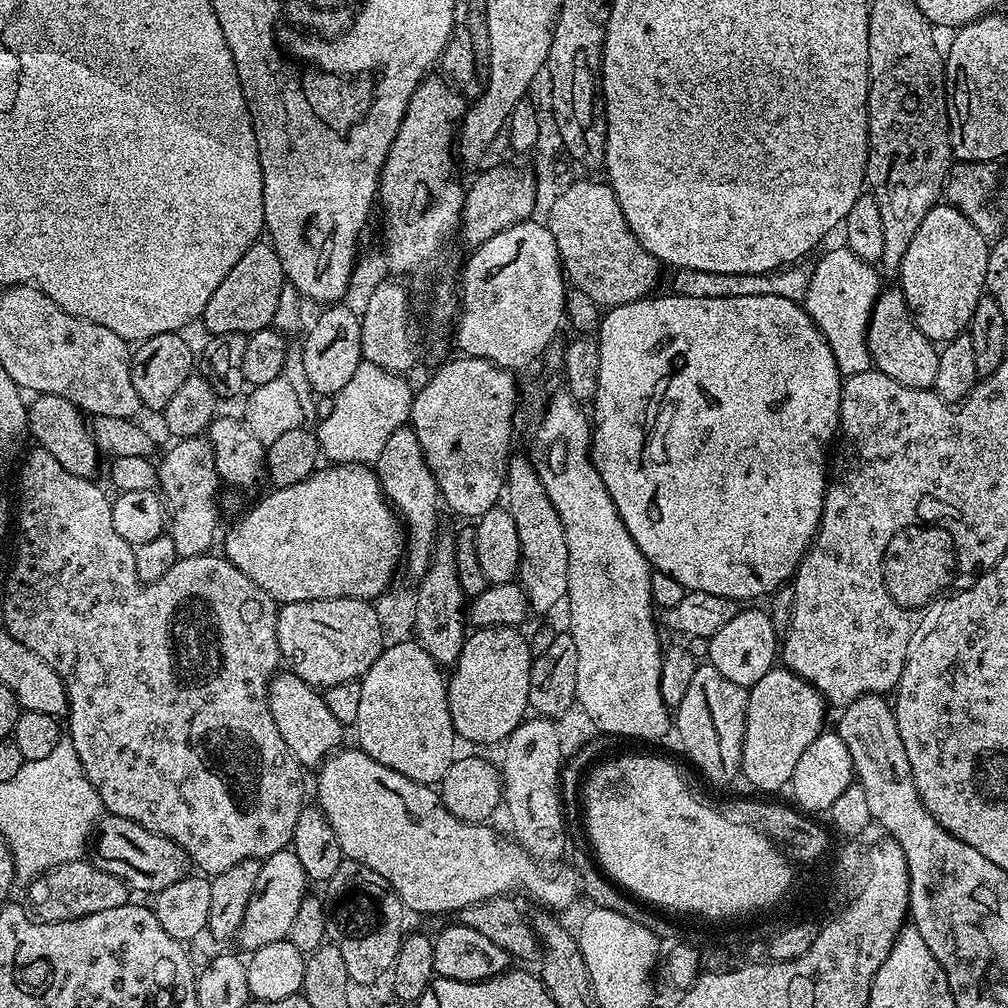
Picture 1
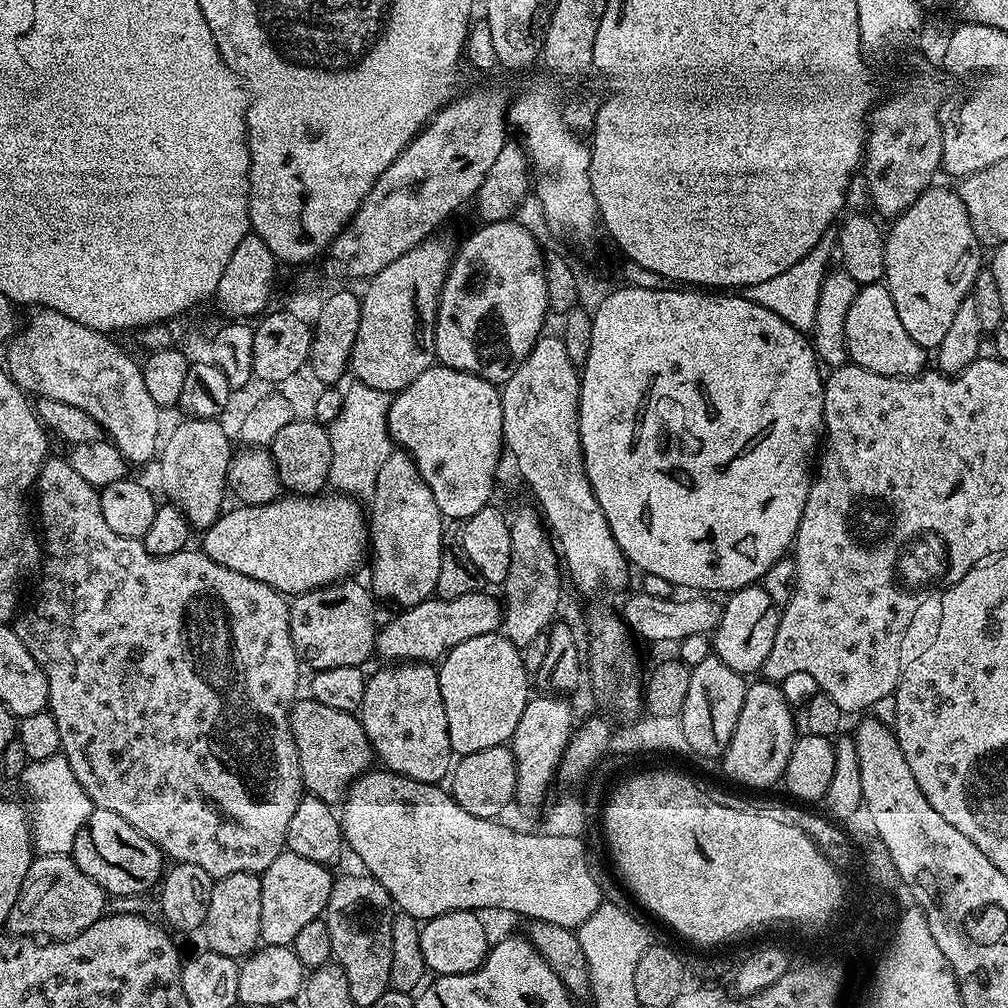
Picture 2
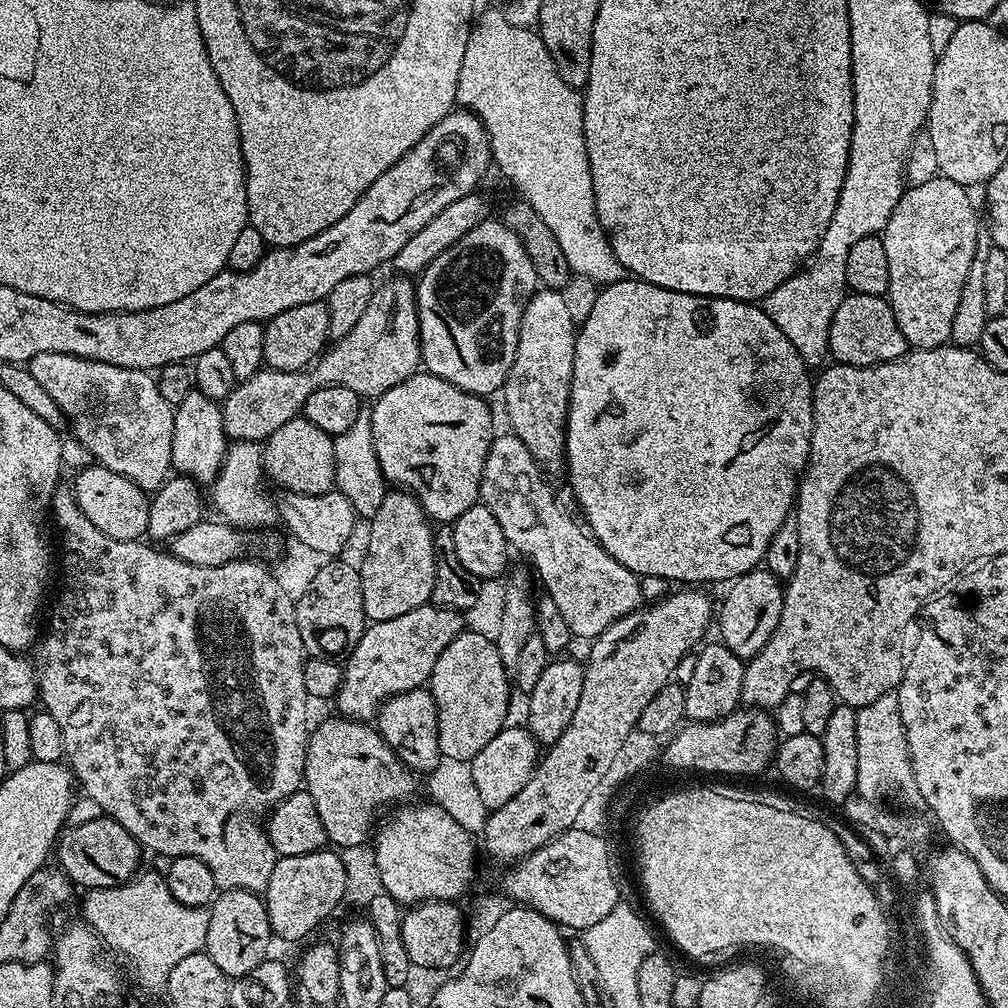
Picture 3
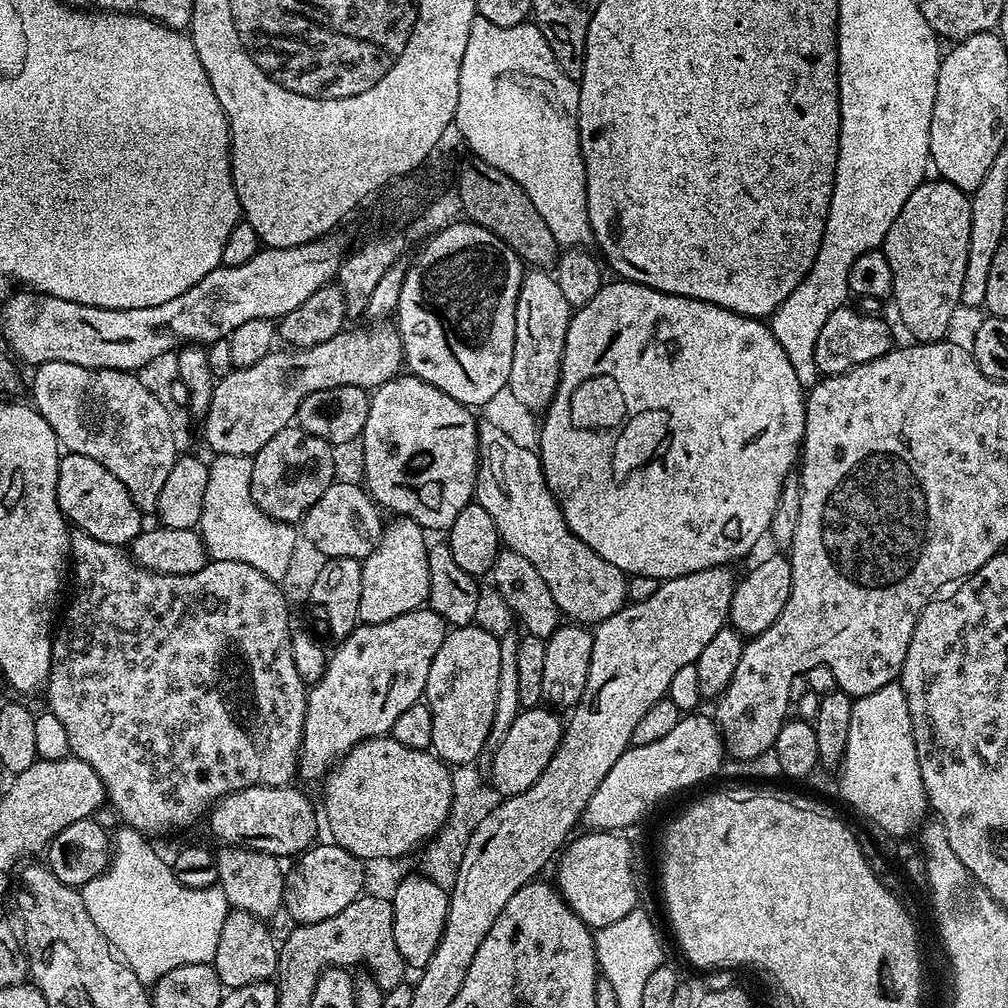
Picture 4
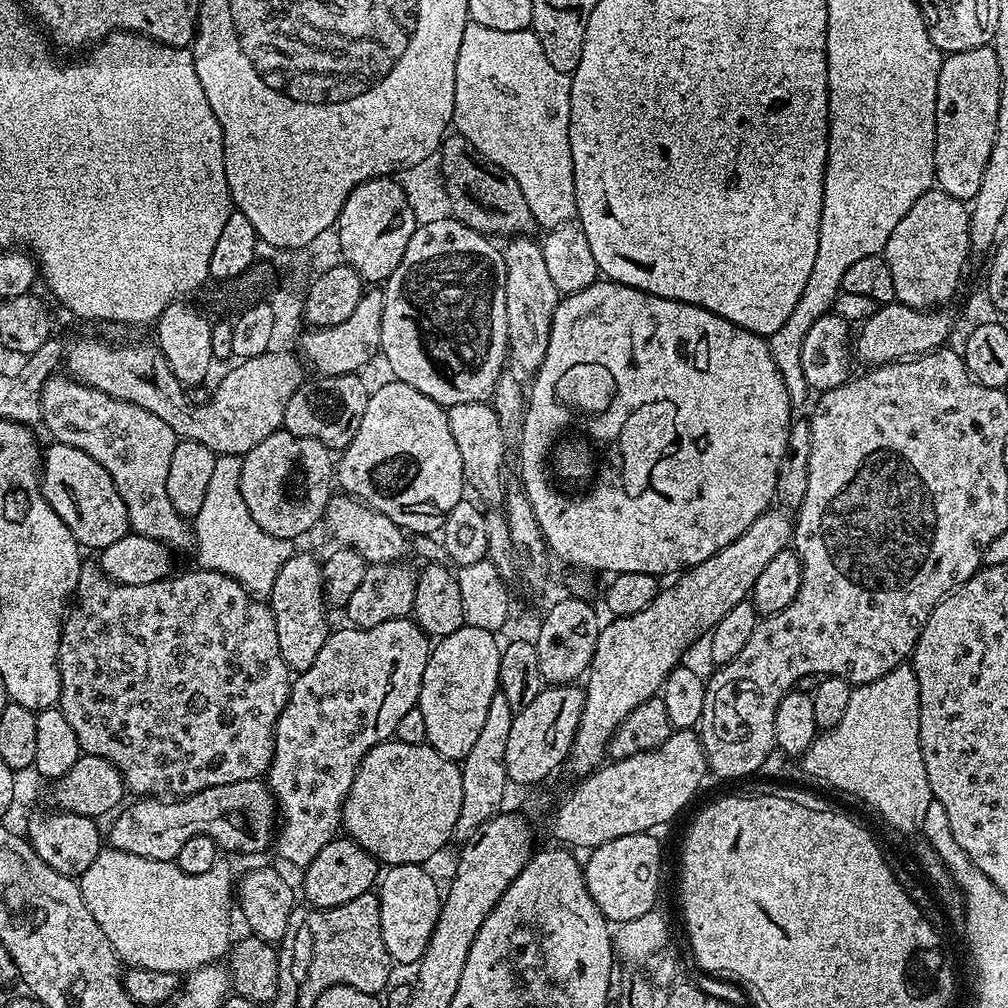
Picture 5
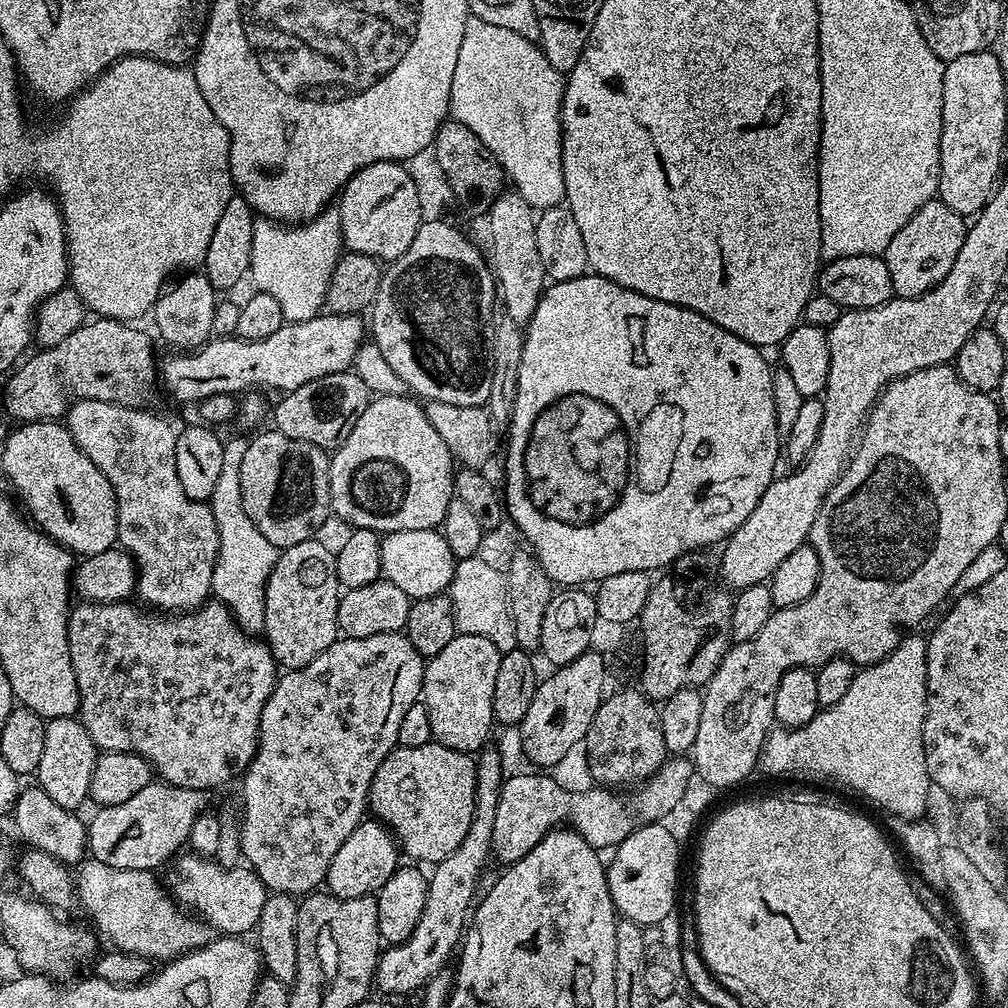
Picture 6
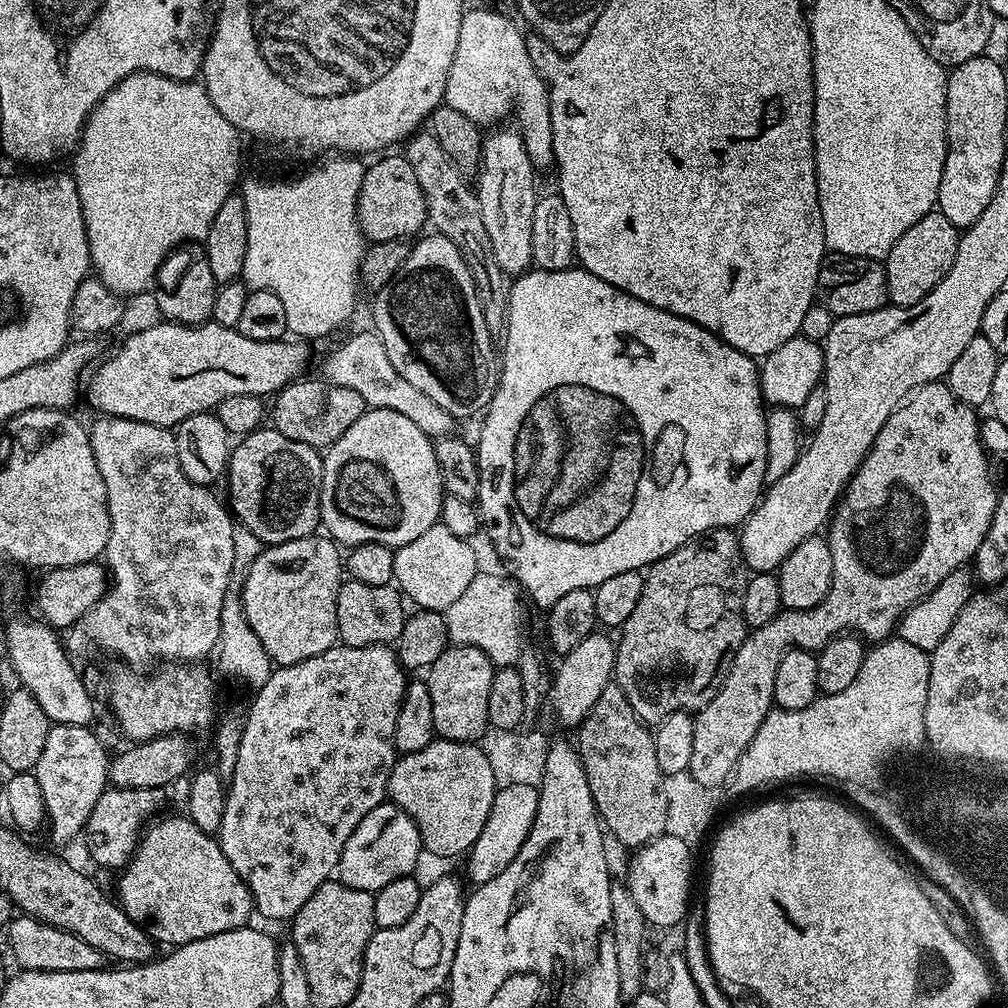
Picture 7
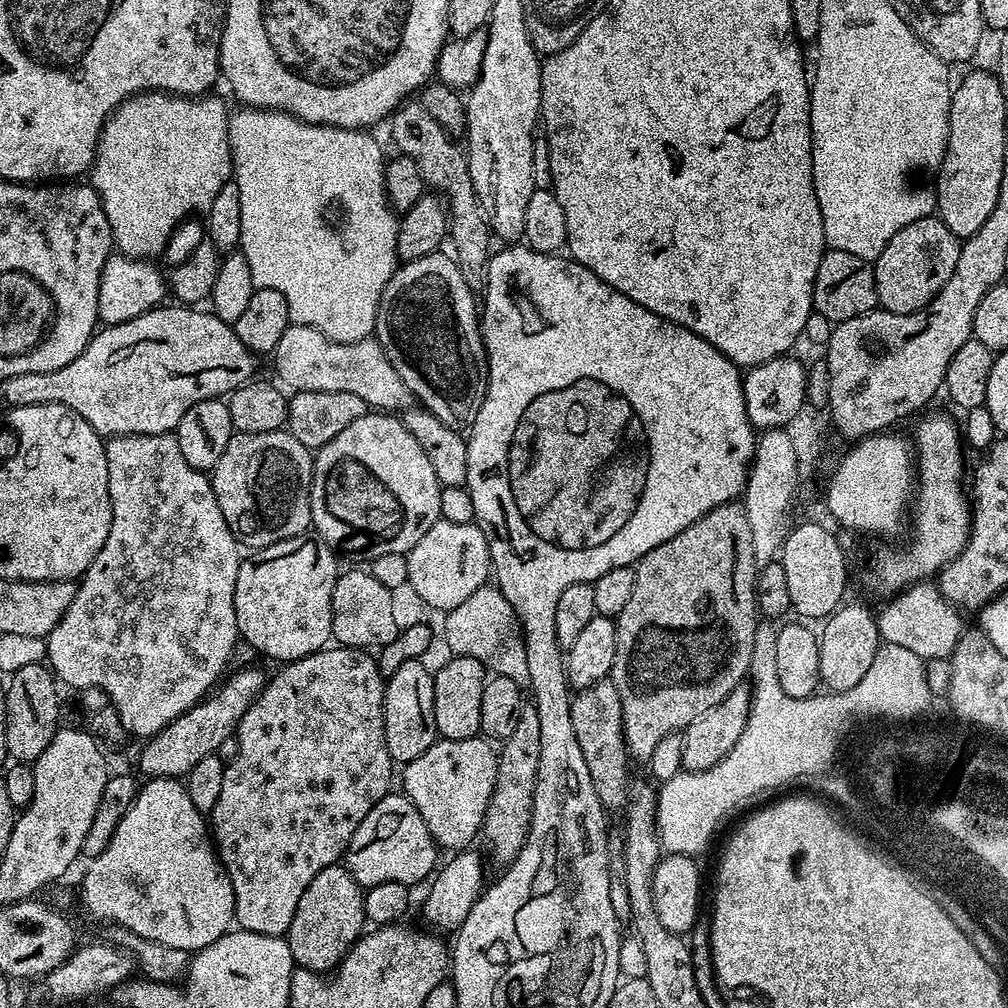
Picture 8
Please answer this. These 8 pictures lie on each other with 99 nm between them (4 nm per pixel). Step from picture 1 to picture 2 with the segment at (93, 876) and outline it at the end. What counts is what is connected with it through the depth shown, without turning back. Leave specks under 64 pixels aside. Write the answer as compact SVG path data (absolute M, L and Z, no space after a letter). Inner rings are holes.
M50 854L49 856L37 855L32 861L30 870L26 870L26 878L22 882L22 890L18 890L18 902L14 902L14 910L10 910L7 931L14 936L31 936L33 938L47 938L53 940L69 940L72 936L82 934L94 922L98 922L100 917L105 915L104 908L110 903L110 897L94 878L90 878L72 861L71 855L59 856Z

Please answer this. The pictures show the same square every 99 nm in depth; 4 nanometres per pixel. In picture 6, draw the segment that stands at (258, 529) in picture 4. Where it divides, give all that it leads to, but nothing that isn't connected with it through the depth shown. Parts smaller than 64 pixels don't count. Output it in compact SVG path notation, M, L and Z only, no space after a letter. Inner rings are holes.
M236 436L233 440L224 440L222 470L218 474L218 482L214 486L214 494L210 501L214 526L218 528L218 556L211 584L215 599L227 605L239 627L249 635L258 636L263 633L265 626L265 583L269 580L276 559L280 557L281 549L274 547L267 538L262 538L262 530L258 530L258 526L250 522L250 514L246 514L242 506L242 458L246 458L247 445L248 440L245 437Z

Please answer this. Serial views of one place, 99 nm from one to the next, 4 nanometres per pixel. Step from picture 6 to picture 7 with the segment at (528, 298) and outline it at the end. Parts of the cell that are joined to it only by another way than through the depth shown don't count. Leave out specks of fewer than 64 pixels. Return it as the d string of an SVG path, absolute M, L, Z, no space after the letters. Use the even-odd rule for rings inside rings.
M515 127L500 128L483 137L478 177L474 191L480 204L482 223L489 234L493 256L503 275L515 278L521 272L533 267L530 246L530 226L534 222L534 206L538 199L536 192L537 169L532 167L530 154L526 154L524 140Z

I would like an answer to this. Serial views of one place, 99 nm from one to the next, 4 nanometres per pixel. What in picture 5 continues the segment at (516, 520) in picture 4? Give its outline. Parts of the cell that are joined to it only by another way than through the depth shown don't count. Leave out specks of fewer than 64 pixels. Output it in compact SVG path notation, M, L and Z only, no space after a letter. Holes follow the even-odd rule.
M488 402L474 404L453 404L447 409L450 430L458 442L458 452L462 454L464 479L467 487L481 496L481 501L489 500L489 505L500 506L505 503L502 470L506 466L506 451L503 444L502 427L498 414Z

